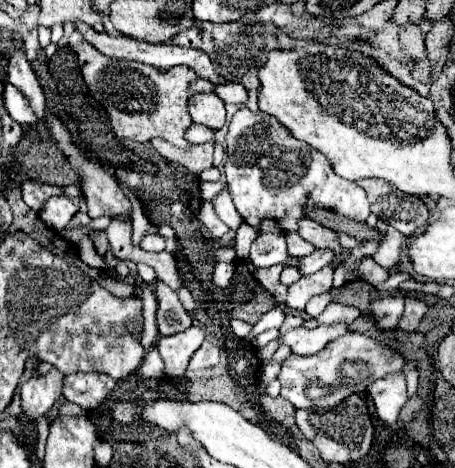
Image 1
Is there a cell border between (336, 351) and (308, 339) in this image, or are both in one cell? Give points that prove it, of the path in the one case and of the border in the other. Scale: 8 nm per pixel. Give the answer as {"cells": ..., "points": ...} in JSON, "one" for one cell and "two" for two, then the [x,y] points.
{"cells":"two","points":[[292,353],[299,356],[312,356],[326,348],[326,345],[331,343],[331,340],[339,339],[339,336],[343,336],[348,331]]}

